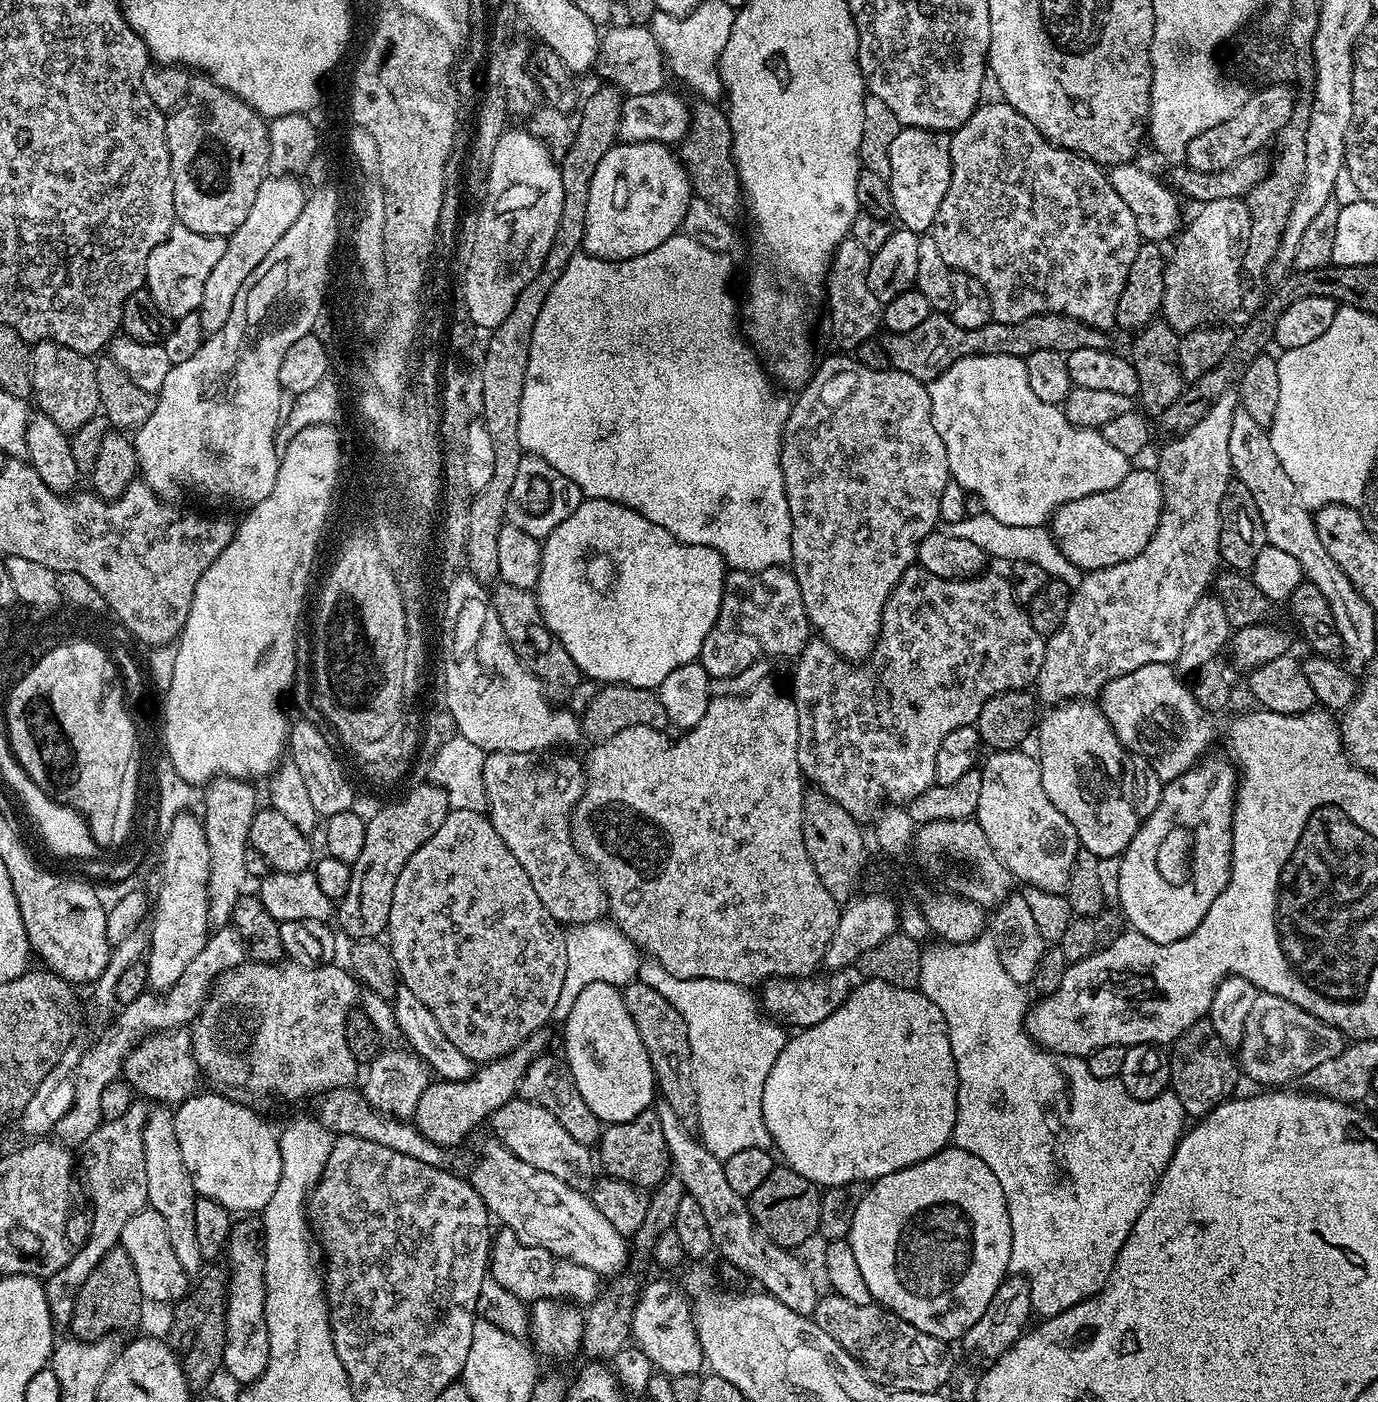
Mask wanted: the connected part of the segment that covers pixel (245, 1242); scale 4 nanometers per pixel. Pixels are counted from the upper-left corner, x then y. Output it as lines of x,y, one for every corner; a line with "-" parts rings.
237,1223
232,1229
232,1233
228,1236
228,1247
226,1249
226,1267
230,1273
228,1277
228,1306
226,1308
226,1346
224,1347
223,1371
229,1372
234,1379
240,1383
240,1386
253,1384
259,1376
266,1370
266,1362
270,1358
270,1342
268,1341
268,1331
266,1330
266,1310
264,1303
266,1302
266,1286
264,1285
264,1249
262,1247
261,1237
258,1235
258,1228
252,1224

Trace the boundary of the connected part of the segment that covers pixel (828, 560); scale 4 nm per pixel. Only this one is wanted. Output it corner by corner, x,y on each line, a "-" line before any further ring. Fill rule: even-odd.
840,355
844,356
828,356
821,364
819,361
815,365
811,380
799,389
800,397
794,400
788,421
784,423
784,438
780,441
780,469
792,523
790,571
802,590
802,602
808,615
809,625
815,631
816,628
820,631
817,632
819,639
826,641
842,660
863,662
871,656
872,650
876,646
882,626
882,610
886,606
894,586
900,581
904,571
913,567
916,551
922,538
937,531
938,525
941,523
940,503
945,503
944,491
950,482
950,477
946,462
946,446
942,446
942,438
938,438
938,430
934,430
928,384
910,374
899,372
897,368
891,366
886,370
870,370
870,366
862,366
862,362
858,362
855,355

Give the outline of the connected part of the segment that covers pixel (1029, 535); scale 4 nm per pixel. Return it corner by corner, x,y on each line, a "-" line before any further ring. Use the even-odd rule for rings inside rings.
989,512
973,516
961,515
961,520
956,520
953,524
945,523
942,531
950,534
950,538
966,538
966,542
974,542
978,550
984,552
985,557
996,560
1011,562
1034,562
1034,566
1042,566
1042,570
1049,578
1061,580
1063,584
1075,586
1079,584
1082,570
1062,554
1062,550
1056,545
1051,531
1044,526
1008,526
1006,522
998,522

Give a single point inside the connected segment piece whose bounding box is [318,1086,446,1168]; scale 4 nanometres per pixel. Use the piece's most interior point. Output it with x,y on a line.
345,1112

